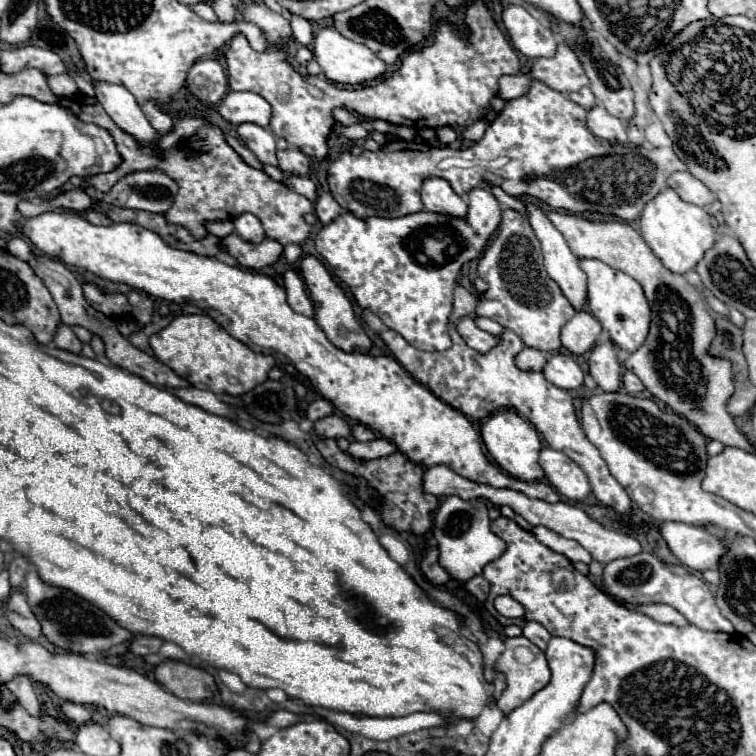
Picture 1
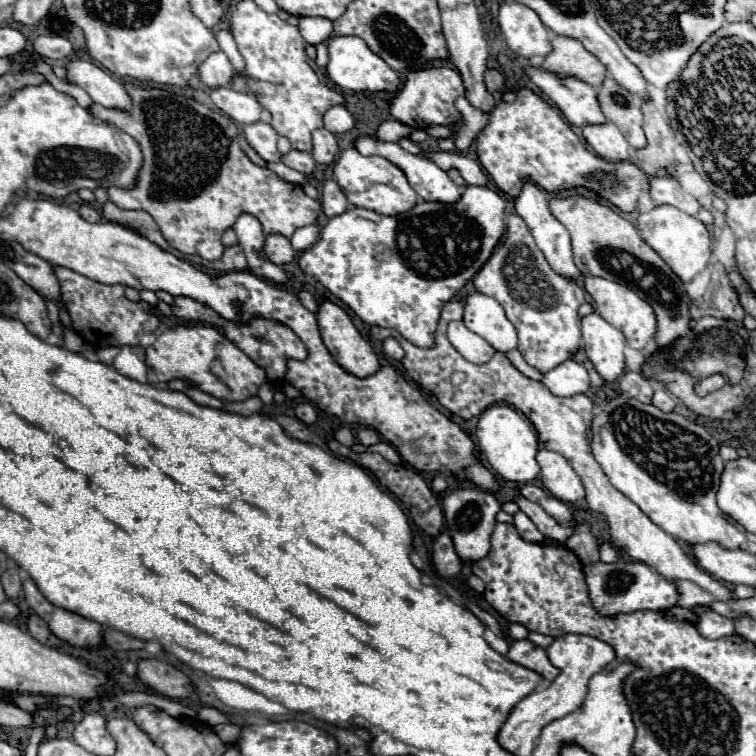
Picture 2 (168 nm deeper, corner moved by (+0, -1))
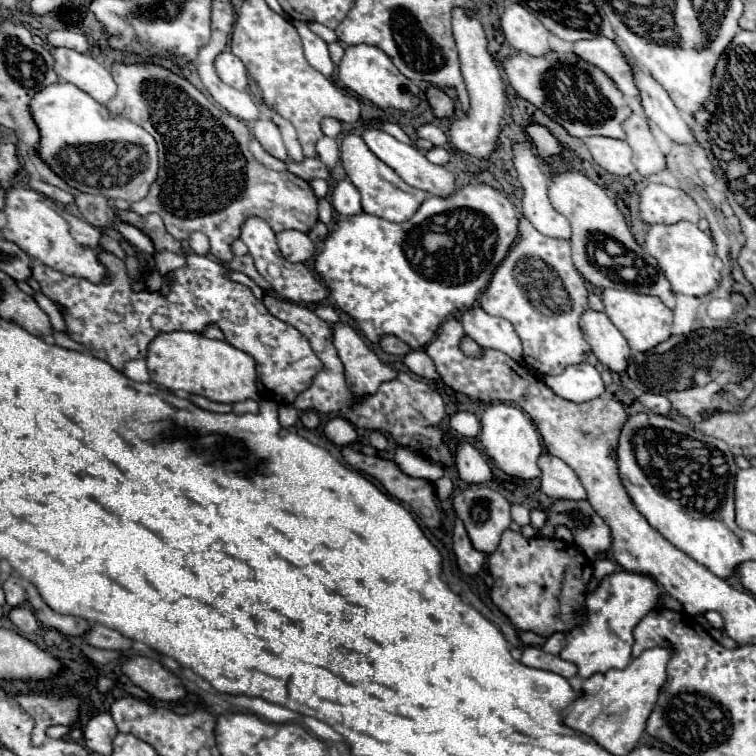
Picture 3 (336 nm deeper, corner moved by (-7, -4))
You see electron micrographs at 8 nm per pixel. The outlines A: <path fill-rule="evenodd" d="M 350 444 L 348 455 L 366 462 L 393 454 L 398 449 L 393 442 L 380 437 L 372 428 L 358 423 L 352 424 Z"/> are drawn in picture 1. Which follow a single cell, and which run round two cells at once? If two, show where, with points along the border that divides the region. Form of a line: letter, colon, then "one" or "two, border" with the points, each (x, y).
A: two, border (379, 436), (366, 441), (351, 440)

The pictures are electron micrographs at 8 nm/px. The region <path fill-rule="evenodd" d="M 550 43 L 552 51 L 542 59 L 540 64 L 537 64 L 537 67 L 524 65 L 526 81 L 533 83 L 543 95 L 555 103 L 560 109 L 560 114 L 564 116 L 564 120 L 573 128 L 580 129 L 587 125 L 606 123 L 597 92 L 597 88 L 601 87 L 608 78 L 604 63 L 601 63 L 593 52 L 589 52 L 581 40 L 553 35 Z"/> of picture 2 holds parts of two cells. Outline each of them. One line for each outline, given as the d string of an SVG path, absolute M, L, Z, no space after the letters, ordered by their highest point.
M553 35L550 43L552 51L540 63L547 71L560 76L576 76L596 88L608 78L604 63L589 52L581 40Z
M525 64L523 71L526 75L526 81L533 83L543 95L555 103L556 107L560 109L560 114L564 116L564 120L573 128L580 129L587 125L606 123L605 115L603 115L599 104L597 88L592 87L585 80L576 76L556 75L552 71L544 69L541 64L537 64L537 67L528 67L528 64Z

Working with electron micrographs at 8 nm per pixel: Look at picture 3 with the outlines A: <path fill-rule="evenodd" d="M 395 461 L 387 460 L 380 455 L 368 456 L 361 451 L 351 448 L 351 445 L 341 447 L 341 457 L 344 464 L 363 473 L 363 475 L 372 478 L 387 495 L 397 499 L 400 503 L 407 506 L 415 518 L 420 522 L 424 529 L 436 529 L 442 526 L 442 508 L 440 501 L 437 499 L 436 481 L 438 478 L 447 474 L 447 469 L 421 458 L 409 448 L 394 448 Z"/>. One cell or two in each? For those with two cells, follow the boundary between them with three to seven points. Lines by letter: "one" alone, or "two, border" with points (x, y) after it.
A: two, border (395, 461), (405, 473), (413, 477), (428, 479), (435, 483)

